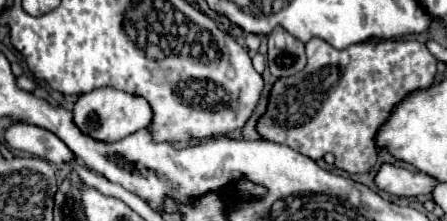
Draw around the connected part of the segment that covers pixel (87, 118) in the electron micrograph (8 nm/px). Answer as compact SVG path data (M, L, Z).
M111 87L95 89L91 93L81 95L73 107L73 123L81 129L81 133L93 137L95 141L113 143L119 141L151 123L151 107L145 99L135 95L127 95L123 91L115 91Z

